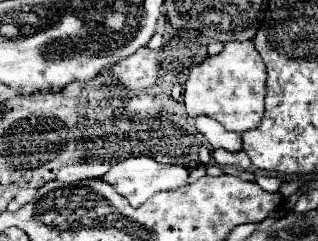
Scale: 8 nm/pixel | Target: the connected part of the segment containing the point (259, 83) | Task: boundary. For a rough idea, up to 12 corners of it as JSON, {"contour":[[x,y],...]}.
{"contour":[[253,41],[191,69],[189,117],[259,125],[267,71]]}

